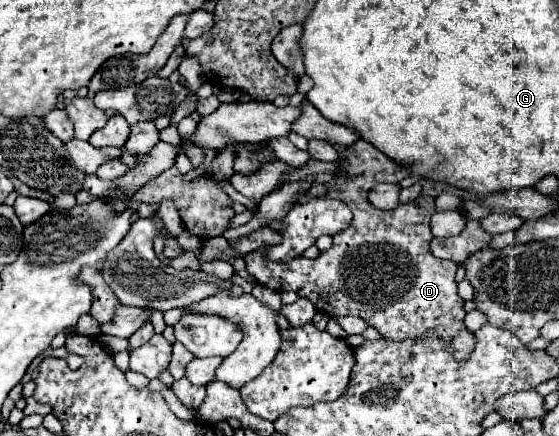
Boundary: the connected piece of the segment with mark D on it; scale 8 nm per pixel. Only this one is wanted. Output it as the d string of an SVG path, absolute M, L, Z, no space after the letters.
M357 140L335 164L345 176L333 176L331 182L325 182L329 188L325 196L337 198L351 208L351 226L335 234L333 246L315 260L297 256L289 262L273 262L265 258L269 246L259 248L243 256L247 272L265 288L275 292L293 290L299 296L307 296L313 306L327 316L359 316L387 340L419 338L429 330L447 334L445 346L457 362L465 362L475 348L475 336L463 326L465 310L455 282L457 264L435 258L429 250L433 238L429 220L435 212L435 200L419 196L391 212L373 208L367 200L371 188L382 182L399 183L411 172L405 166L391 162L369 142Z

